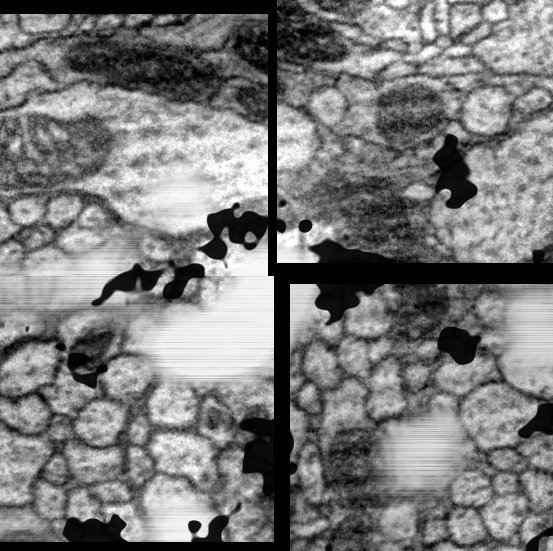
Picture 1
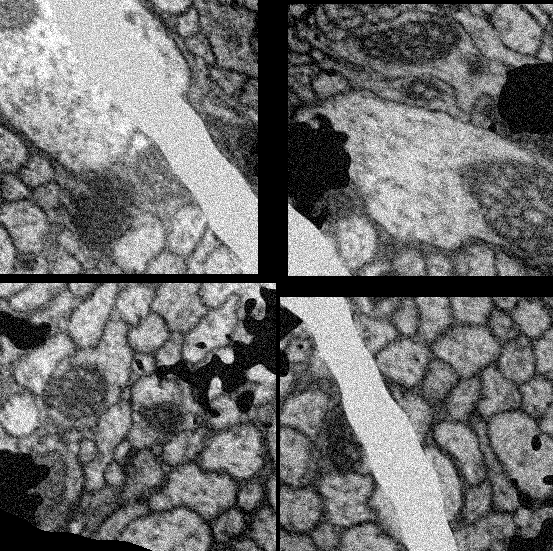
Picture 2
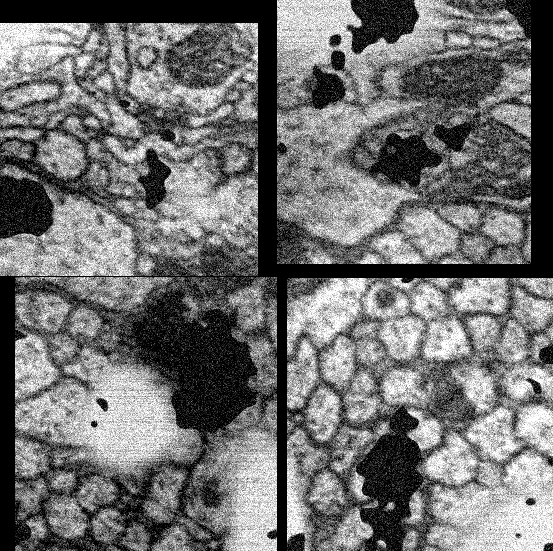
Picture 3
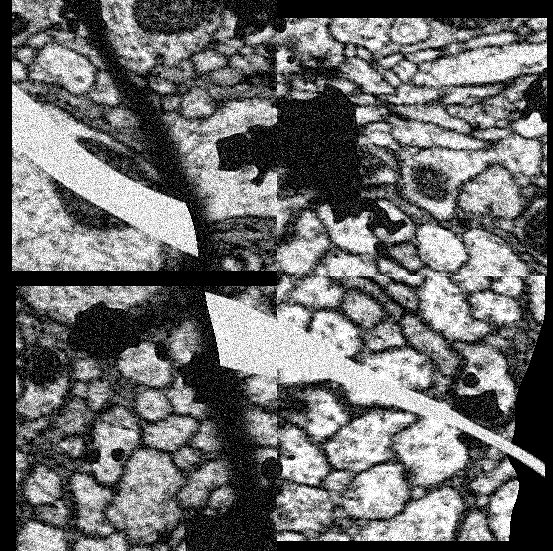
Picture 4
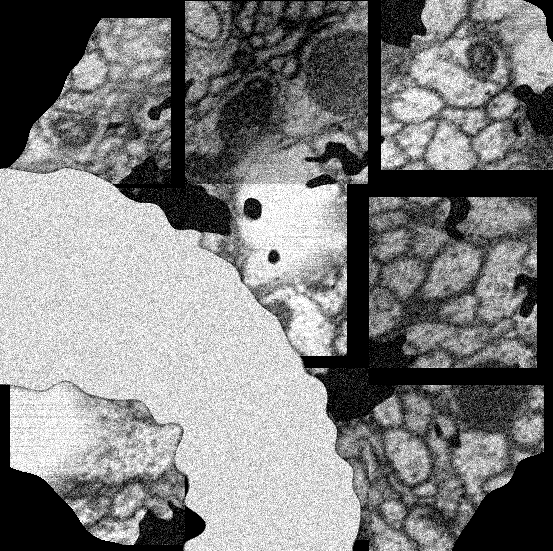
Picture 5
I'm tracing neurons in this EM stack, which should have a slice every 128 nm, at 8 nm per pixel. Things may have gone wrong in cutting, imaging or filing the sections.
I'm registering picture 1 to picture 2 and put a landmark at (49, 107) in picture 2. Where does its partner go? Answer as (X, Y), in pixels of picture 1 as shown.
(504, 230)

